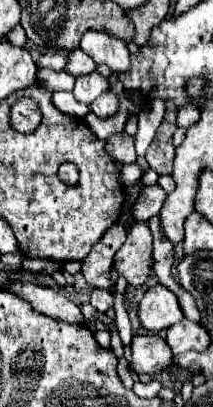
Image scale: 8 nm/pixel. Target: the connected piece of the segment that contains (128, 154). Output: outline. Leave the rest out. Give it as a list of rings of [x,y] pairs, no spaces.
[[[115,134],[115,136],[107,138],[107,150],[121,164],[131,164],[137,158],[135,146],[133,146],[133,136],[129,136],[129,134]]]

